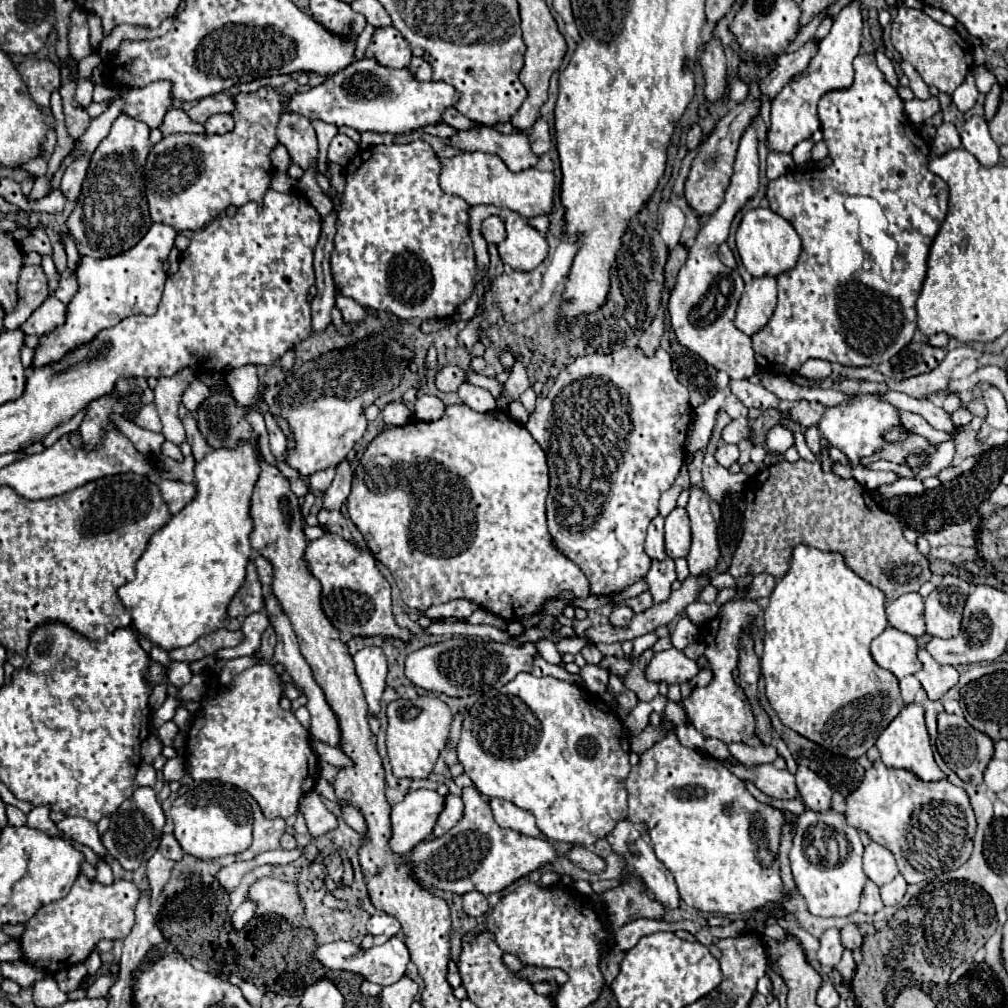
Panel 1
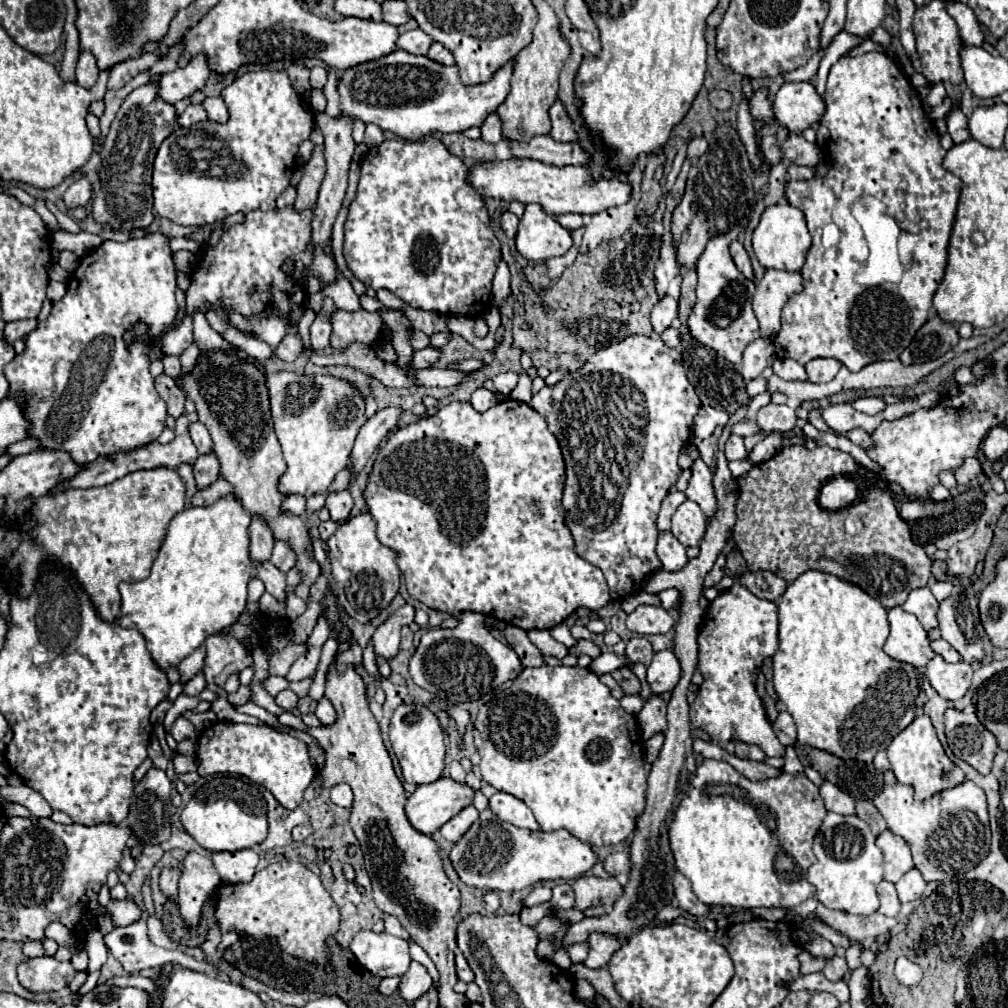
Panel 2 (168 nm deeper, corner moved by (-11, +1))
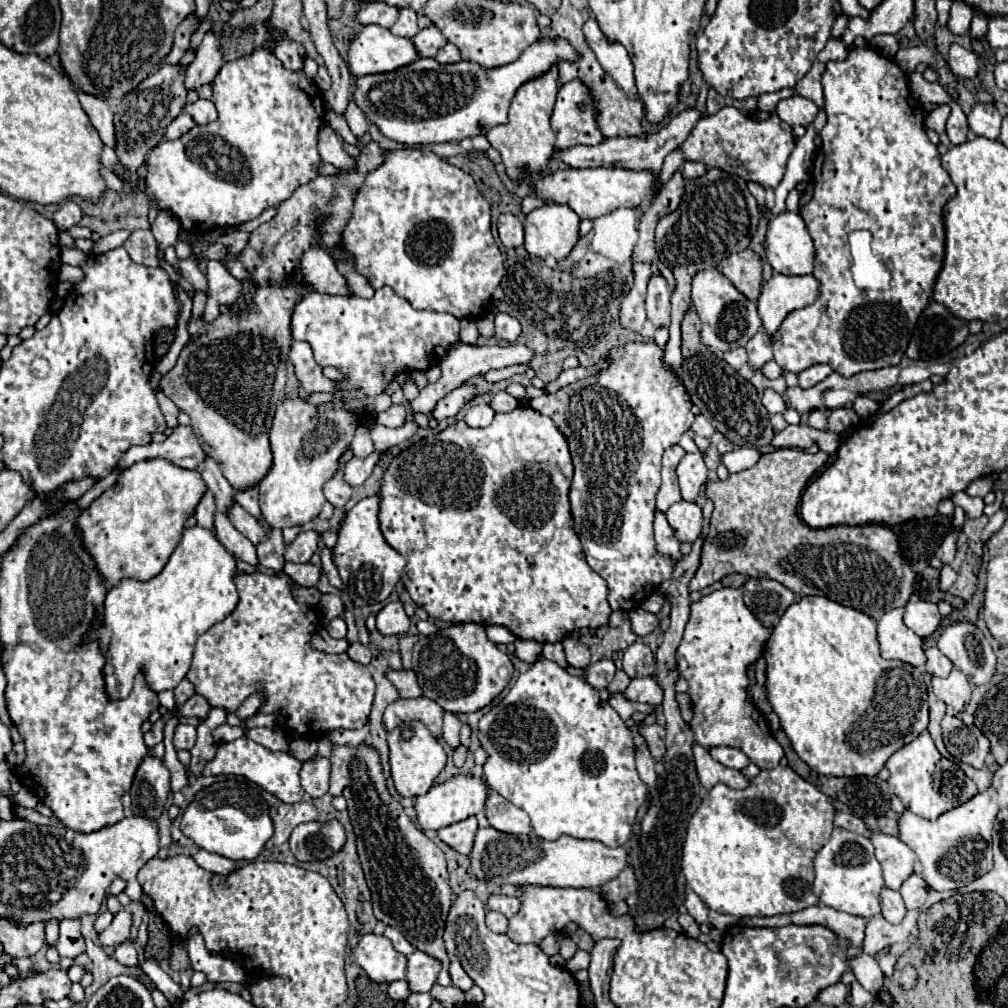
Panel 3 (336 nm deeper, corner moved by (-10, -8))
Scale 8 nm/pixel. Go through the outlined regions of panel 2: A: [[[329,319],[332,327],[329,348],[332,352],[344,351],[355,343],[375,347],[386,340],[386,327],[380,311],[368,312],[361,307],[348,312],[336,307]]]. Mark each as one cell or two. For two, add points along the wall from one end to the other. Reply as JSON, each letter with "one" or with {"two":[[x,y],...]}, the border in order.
{"A":"one"}

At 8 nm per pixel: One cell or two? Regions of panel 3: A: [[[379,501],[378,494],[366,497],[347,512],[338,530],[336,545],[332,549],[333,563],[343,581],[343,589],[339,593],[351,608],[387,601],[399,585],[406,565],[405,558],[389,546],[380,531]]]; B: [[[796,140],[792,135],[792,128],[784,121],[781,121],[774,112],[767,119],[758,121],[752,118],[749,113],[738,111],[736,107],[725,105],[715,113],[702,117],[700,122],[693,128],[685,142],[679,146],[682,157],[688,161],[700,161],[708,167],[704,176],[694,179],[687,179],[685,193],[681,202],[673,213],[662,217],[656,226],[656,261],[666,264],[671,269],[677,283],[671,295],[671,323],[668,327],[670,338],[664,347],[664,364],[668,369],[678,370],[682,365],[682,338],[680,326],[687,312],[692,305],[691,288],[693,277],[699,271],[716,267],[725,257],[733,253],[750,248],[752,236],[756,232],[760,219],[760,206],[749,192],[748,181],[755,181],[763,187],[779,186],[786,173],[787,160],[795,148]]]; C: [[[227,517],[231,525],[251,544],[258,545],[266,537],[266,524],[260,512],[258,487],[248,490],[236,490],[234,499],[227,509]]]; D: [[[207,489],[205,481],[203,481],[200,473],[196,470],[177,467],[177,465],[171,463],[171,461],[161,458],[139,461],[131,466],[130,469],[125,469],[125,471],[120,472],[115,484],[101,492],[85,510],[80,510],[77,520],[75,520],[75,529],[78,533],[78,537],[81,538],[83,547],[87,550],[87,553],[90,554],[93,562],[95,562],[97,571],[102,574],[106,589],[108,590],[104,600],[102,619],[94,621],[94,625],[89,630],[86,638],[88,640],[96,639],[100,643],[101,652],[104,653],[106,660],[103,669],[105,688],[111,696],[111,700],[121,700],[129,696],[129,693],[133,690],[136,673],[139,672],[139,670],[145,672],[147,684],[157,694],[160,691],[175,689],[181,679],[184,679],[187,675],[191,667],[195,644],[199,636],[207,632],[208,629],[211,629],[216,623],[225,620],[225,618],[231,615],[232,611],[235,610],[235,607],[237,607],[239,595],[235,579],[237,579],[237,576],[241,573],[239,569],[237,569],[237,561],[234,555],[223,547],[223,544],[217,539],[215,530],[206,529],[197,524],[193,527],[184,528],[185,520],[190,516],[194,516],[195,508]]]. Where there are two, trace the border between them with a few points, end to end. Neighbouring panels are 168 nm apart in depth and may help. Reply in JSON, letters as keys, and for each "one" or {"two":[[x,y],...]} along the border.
{"A":"one","B":{"two":[[708,168],[720,167],[725,171],[733,171],[747,182]]},"C":{"two":[[234,497],[237,503],[261,523],[264,523]]},"D":{"two":[[184,528],[178,543],[157,574],[143,581],[127,577],[107,589]]}}

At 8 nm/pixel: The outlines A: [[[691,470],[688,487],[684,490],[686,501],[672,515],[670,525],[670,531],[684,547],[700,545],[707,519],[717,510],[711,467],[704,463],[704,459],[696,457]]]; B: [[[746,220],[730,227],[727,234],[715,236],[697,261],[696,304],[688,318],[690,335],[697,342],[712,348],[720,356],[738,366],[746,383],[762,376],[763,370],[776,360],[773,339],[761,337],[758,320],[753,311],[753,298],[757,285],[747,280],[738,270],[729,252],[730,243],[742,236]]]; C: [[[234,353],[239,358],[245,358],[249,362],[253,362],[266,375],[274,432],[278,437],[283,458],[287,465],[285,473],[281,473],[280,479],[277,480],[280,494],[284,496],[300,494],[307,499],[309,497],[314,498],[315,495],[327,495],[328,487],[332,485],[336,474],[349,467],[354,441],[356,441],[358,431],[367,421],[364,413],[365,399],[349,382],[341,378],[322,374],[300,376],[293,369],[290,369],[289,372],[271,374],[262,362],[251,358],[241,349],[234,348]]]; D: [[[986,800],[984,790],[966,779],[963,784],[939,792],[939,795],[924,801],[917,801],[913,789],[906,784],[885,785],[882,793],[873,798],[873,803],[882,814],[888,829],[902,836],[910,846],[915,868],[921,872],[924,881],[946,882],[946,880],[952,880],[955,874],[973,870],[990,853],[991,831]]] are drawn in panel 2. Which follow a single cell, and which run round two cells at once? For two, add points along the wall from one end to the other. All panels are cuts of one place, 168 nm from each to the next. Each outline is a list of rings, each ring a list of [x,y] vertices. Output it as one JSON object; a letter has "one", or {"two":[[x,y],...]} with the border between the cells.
{"A":{"two":[[686,499],[691,499],[707,518]]},"B":{"two":[[760,337],[754,339],[743,350],[739,366]]},"C":"one","D":"one"}

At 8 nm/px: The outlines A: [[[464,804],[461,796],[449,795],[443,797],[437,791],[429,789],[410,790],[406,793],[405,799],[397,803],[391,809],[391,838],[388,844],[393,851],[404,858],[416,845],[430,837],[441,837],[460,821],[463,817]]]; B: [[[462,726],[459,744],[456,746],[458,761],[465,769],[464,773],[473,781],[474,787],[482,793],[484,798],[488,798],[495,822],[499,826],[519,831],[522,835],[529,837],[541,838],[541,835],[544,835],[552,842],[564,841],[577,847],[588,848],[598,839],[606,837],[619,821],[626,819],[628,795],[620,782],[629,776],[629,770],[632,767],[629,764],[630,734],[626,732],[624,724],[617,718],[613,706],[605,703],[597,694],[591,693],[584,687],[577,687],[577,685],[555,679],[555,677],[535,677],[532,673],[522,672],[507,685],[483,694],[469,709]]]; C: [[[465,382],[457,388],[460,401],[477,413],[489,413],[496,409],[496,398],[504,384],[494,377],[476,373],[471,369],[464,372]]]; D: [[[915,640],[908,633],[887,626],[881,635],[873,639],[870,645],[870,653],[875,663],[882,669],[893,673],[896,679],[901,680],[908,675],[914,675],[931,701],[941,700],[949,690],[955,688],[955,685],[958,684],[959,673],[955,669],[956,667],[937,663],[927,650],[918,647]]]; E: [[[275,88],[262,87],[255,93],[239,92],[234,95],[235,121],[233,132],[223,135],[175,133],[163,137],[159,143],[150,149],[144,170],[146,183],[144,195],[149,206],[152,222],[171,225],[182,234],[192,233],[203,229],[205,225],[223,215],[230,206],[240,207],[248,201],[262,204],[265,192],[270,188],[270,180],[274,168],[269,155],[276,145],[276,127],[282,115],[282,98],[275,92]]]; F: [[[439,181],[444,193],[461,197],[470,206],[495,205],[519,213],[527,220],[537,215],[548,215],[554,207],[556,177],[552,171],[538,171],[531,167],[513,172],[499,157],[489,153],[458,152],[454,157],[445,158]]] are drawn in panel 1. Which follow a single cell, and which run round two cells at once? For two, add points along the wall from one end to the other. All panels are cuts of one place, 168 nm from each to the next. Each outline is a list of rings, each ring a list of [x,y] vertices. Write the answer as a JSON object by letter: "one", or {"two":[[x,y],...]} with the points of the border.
{"A":{"two":[[444,797],[442,808],[434,822],[431,832],[432,836]]},"B":{"two":[[489,800],[505,798],[525,808],[534,816],[542,834]]},"C":{"two":[[465,382],[467,381],[486,388],[496,397]]},"D":{"two":[[919,647],[916,650],[916,656],[921,665],[913,674]]},"E":"one","F":"one"}

